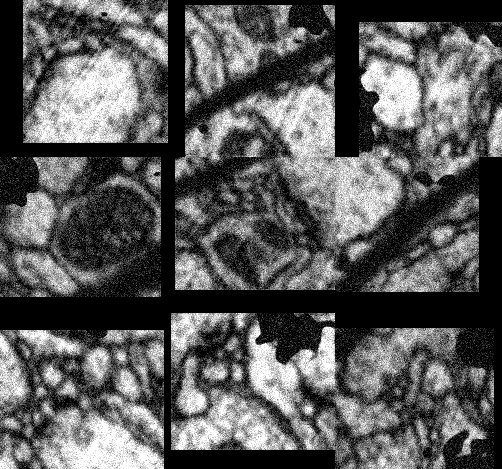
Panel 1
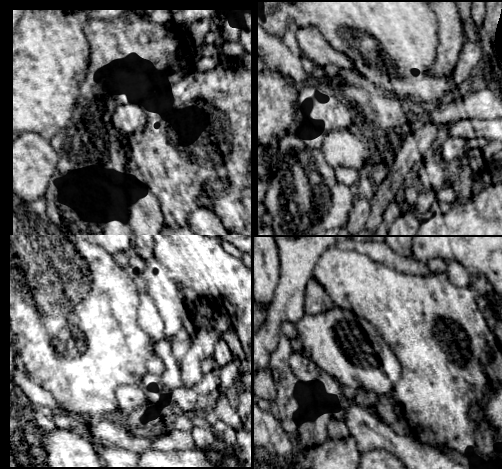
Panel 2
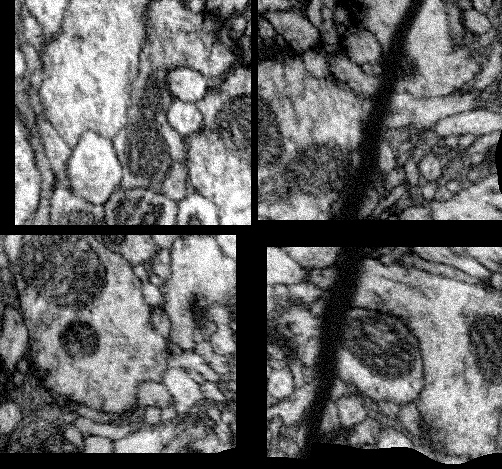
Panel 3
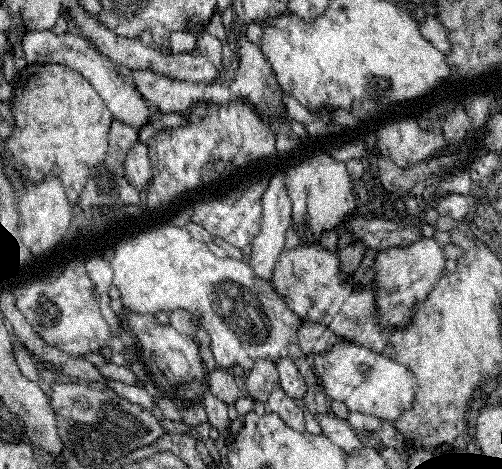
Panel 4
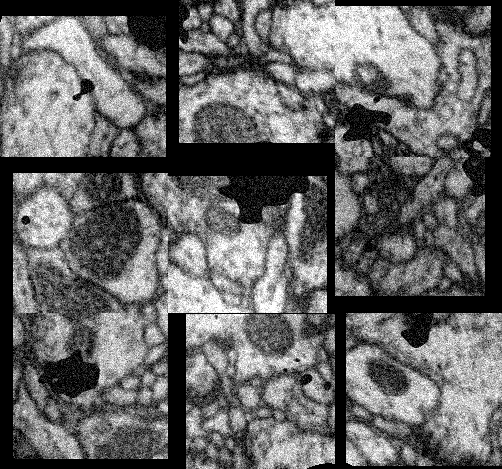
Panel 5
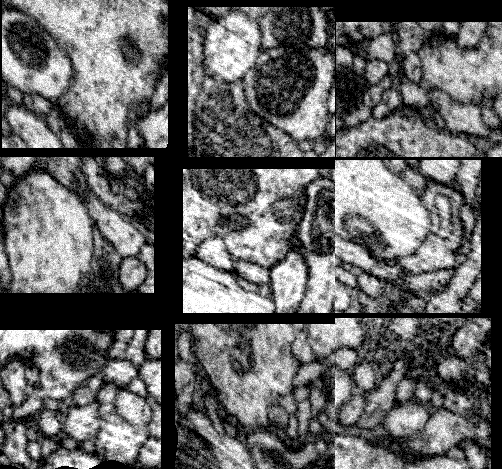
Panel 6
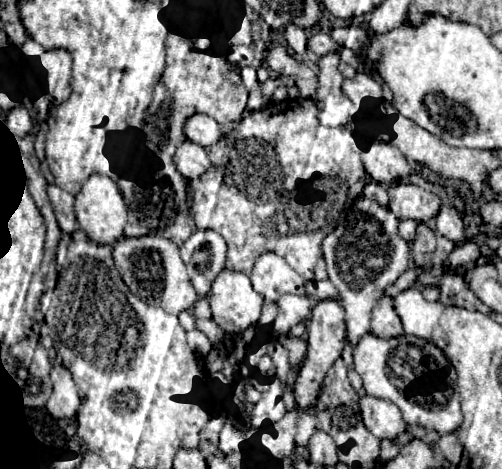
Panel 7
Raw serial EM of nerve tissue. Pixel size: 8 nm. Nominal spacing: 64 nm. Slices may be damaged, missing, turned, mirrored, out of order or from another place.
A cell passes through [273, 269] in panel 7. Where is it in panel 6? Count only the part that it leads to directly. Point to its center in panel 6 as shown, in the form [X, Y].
[214, 253]

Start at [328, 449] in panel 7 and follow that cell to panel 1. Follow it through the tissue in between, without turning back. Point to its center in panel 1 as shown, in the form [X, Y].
[96, 367]

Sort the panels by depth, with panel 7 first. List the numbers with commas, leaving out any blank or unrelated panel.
7, 3, 2, 6, 5, 4, 1

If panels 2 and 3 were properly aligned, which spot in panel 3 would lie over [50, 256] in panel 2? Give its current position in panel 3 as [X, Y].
[71, 255]

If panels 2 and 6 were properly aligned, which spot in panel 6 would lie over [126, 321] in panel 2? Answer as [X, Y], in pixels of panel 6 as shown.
[287, 349]

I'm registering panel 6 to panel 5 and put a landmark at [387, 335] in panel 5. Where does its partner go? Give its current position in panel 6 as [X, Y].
[31, 4]

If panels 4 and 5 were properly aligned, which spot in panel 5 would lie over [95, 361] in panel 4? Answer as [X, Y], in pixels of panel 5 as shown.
[121, 381]

